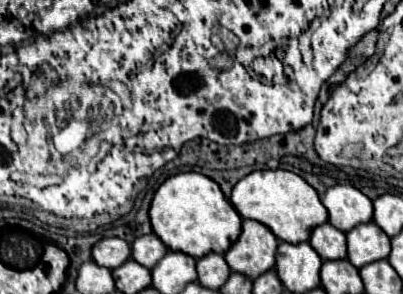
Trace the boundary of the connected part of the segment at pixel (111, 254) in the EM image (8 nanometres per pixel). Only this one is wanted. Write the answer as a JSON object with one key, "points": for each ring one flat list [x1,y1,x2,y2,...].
{"points":[[102,238,94,248,92,248,92,260,100,266,106,266,110,270,118,268,132,256,132,248,126,240,122,238]]}

